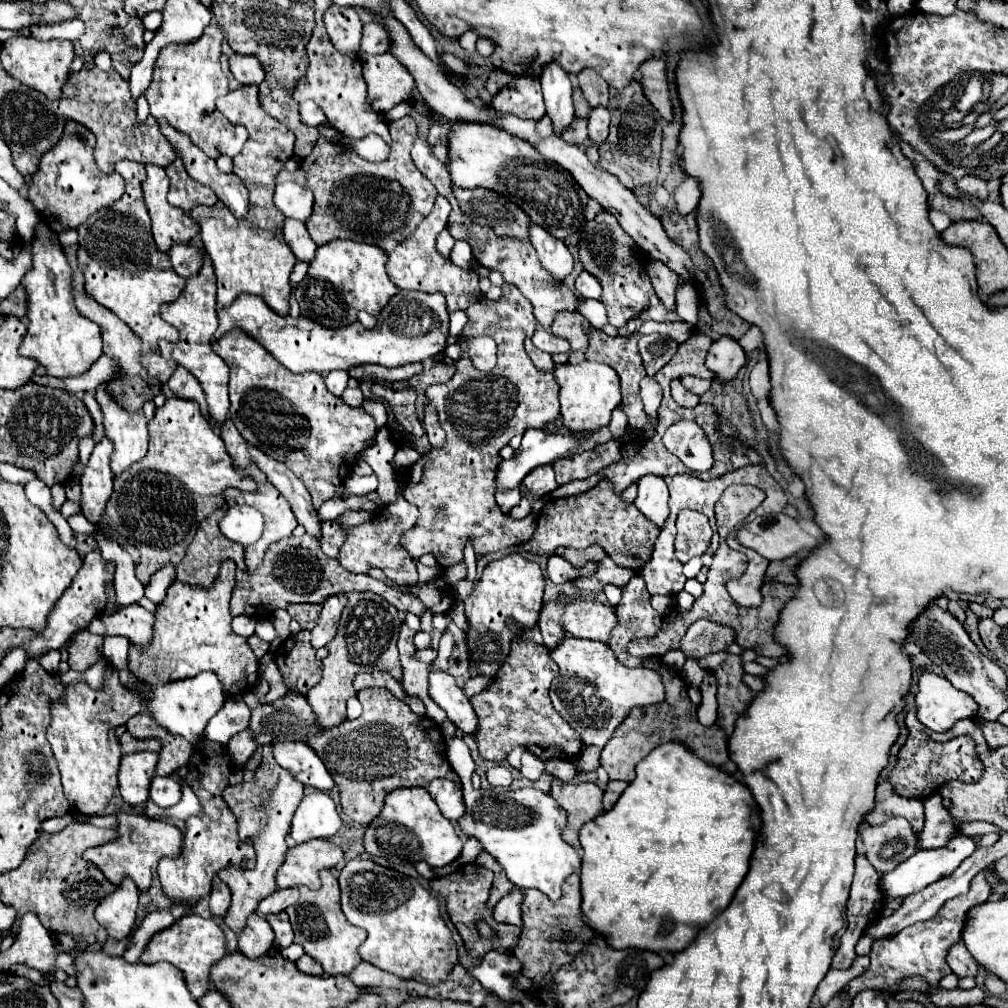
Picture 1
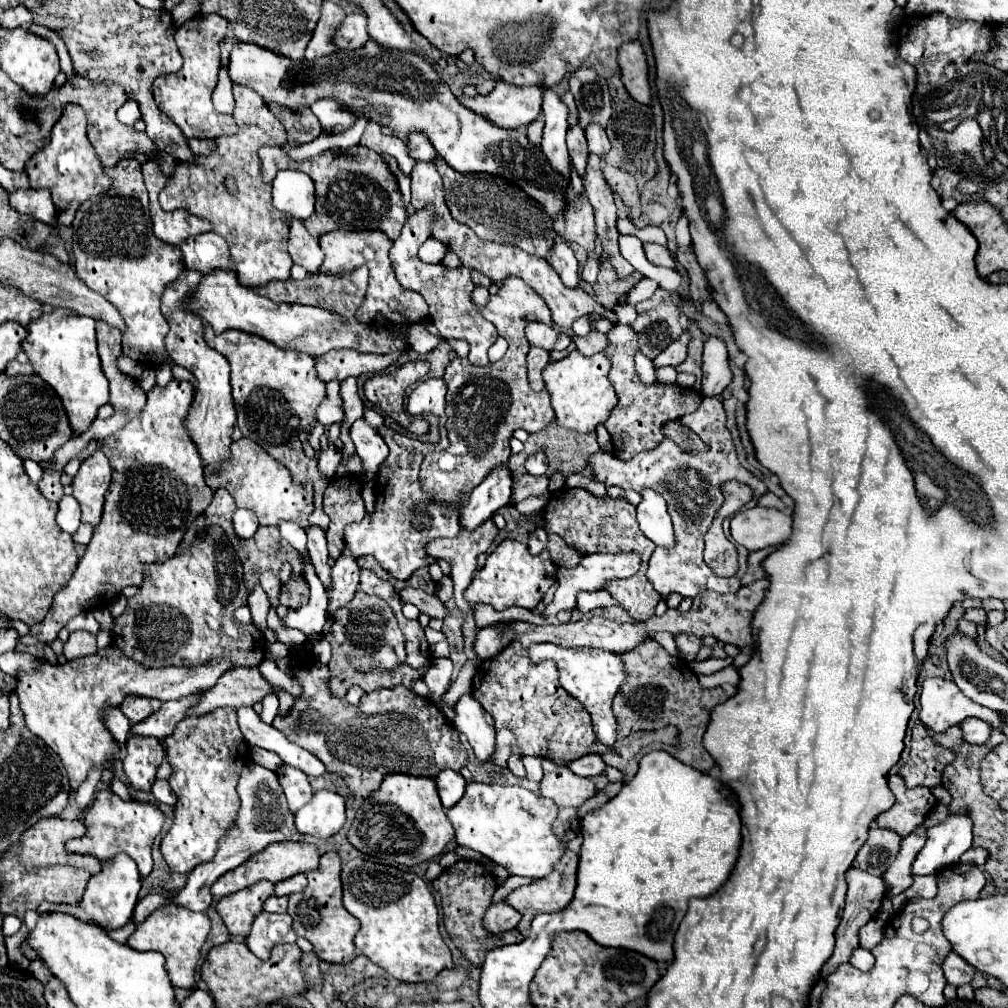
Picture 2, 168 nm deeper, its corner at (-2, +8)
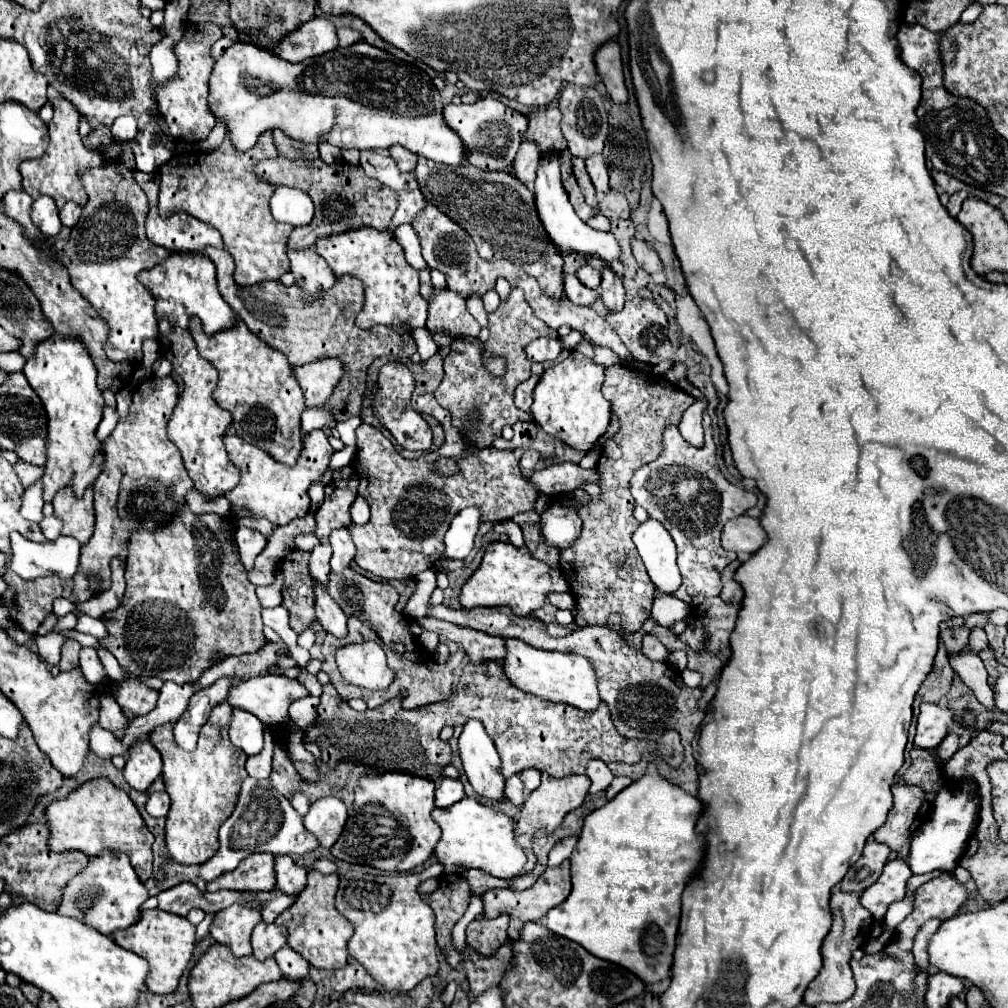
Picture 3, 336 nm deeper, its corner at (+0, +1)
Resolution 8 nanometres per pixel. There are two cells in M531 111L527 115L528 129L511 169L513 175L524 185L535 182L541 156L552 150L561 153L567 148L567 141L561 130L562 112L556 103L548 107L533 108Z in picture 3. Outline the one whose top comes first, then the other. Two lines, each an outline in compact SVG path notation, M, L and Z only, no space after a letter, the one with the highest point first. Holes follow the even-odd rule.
M556 103L548 107L533 108L531 111L527 115L528 129L523 139L538 143L542 155L552 150L563 152L567 148L567 141L561 130L562 112Z
M523 139L520 147L518 147L515 160L513 162L512 173L522 181L522 183L528 184L528 182L535 182L537 178L537 166L541 160L542 151L538 143L533 140Z

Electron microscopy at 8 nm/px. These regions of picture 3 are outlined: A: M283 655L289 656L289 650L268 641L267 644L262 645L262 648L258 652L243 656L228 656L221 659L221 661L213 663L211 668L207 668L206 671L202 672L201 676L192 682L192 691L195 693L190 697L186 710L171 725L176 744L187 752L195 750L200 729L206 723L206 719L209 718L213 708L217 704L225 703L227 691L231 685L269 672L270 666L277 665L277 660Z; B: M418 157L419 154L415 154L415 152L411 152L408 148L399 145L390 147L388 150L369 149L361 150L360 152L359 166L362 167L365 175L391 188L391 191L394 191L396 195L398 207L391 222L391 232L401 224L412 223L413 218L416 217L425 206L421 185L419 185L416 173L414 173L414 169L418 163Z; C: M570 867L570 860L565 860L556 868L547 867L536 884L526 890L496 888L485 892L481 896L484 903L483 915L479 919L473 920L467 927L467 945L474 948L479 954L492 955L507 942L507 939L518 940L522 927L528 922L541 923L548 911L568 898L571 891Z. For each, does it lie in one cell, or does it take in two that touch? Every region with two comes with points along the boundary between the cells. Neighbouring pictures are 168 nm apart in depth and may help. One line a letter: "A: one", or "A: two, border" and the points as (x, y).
A: two, border (239, 680), (237, 678), (219, 678), (208, 687), (195, 692)
B: two, border (388, 150), (401, 170), (413, 171)
C: two, border (482, 916), (489, 918), (504, 912), (509, 917), (507, 931), (509, 938)

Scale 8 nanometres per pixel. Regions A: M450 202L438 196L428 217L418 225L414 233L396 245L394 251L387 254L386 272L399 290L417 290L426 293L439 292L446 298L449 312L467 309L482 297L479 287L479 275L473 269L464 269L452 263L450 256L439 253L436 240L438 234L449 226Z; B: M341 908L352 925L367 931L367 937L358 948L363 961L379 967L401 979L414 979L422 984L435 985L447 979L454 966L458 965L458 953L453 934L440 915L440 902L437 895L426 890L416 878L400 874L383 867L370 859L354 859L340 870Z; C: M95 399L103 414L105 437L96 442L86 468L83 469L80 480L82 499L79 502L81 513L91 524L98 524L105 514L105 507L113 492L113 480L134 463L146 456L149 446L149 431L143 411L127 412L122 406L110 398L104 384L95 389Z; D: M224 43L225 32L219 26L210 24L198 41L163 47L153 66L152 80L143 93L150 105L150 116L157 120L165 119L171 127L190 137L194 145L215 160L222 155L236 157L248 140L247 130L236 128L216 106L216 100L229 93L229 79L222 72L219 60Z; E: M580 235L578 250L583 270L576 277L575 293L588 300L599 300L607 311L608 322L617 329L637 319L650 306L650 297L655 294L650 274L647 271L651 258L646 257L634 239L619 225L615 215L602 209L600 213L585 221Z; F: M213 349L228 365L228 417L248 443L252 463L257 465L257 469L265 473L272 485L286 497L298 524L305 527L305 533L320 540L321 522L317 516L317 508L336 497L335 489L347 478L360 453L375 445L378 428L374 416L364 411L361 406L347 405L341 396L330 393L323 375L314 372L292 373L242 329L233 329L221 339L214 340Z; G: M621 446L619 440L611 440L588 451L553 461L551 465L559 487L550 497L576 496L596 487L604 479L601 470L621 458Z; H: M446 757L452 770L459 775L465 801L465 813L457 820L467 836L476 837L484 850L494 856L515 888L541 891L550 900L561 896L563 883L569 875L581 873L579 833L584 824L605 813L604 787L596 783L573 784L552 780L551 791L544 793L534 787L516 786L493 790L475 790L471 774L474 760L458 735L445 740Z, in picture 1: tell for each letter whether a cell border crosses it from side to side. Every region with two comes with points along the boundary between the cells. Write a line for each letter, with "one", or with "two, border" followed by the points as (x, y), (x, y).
A: one
B: one
C: two, border (105, 435), (113, 445), (109, 467), (115, 476)
D: one
E: two, border (582, 270), (589, 272), (599, 283), (599, 299)
F: two, border (248, 444), (250, 443), (280, 460), (301, 481), (316, 508)
G: two, border (600, 472), (593, 472), (585, 478), (574, 479), (559, 486)
H: two, border (549, 793), (566, 814), (566, 824), (561, 836), (579, 851)

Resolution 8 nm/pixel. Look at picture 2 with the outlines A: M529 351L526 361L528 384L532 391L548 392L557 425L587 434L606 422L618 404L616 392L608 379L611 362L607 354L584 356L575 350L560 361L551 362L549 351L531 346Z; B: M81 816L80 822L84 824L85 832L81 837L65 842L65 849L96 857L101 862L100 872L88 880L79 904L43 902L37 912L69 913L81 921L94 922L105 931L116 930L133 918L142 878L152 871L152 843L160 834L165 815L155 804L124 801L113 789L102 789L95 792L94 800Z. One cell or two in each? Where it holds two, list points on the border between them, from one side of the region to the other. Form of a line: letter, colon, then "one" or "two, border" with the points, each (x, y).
A: two, border (550, 361), (541, 371), (541, 378), (545, 389)
B: two, border (101, 862), (118, 852), (125, 852), (135, 863), (142, 877)

